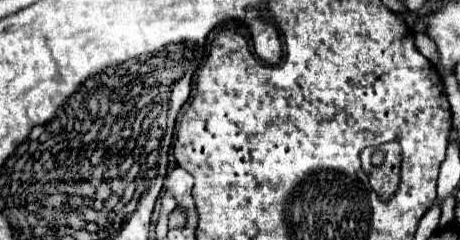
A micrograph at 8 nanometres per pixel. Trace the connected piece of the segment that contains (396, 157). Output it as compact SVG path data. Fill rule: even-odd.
M387 142L387 144L381 144L379 148L365 148L361 152L361 162L363 162L365 174L369 176L373 190L381 198L389 198L397 190L397 184L399 184L399 164L401 164L399 142ZM375 150L381 150L385 154L383 164L379 164L379 166L375 166L371 162Z

